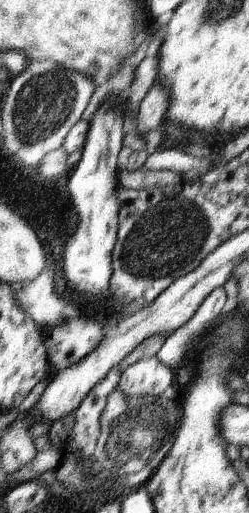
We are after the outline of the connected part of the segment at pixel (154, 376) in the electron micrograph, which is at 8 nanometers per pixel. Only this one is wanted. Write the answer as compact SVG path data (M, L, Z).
M148 357L124 372L119 389L128 398L161 396L171 385L175 385L175 373L160 359Z

